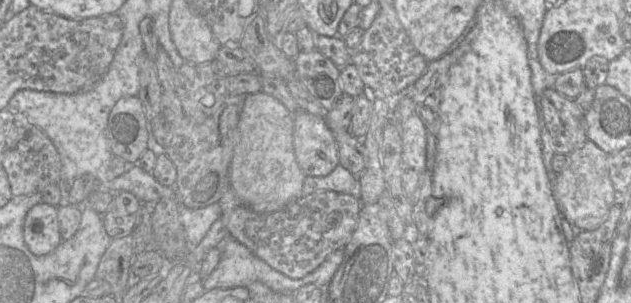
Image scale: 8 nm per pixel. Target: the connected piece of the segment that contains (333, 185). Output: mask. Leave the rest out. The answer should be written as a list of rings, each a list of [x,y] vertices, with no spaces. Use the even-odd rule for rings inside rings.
[[[337,165],[327,176],[306,176],[303,183],[302,196],[308,196],[320,191],[335,191],[352,195],[356,180],[357,176],[343,166]]]

